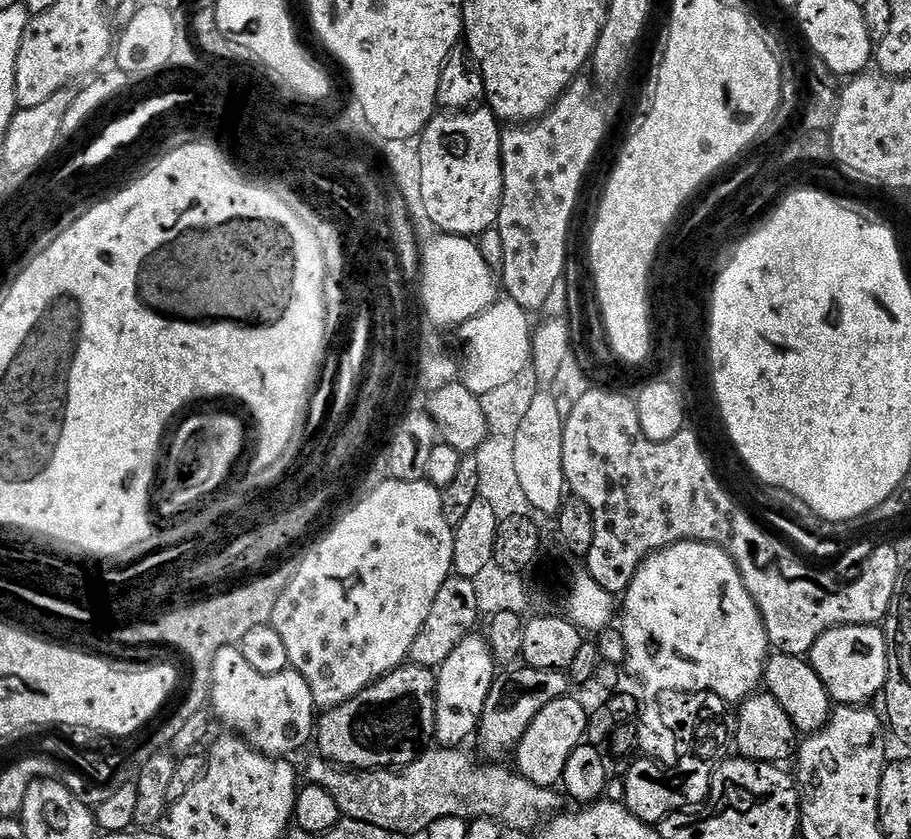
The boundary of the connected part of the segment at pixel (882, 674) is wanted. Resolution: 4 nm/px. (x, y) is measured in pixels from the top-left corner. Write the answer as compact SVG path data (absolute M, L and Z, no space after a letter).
M858 623L828 630L832 636L824 636L824 640L818 638L820 648L810 649L810 661L817 678L824 683L824 689L837 705L867 705L867 700L883 693L889 681L890 649L883 627Z

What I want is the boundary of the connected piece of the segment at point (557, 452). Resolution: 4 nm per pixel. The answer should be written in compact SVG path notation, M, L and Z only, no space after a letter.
M537 392L530 406L530 412L524 419L522 436L518 442L517 450L520 451L521 465L519 465L520 480L524 482L525 492L529 507L533 511L538 510L546 514L550 512L559 513L562 504L562 494L566 492L565 470L562 462L562 442L564 441L564 414L560 412L558 402L552 392Z

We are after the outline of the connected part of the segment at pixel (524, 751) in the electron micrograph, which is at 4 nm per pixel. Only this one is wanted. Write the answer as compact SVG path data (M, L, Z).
M576 698L568 700L549 699L548 705L536 718L529 729L524 731L524 738L514 755L514 762L528 766L531 783L539 787L555 787L563 781L566 762L570 754L585 741L590 726L584 722L584 713L577 707Z

